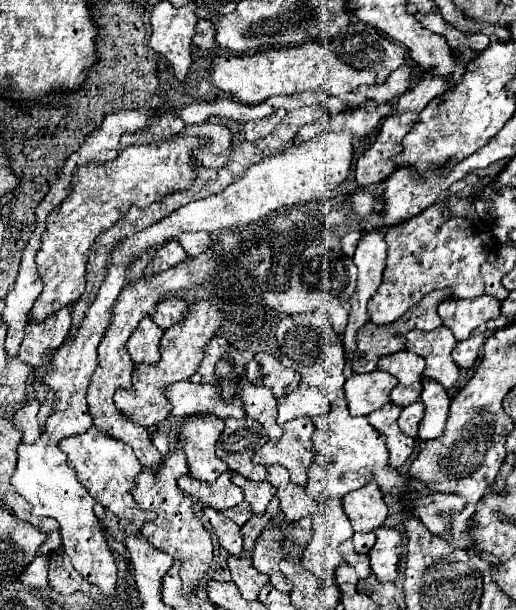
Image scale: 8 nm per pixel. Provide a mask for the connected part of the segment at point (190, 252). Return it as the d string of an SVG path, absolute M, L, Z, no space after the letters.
M183 232L177 236L179 244L187 252L187 256L197 256L201 252L207 252L213 248L213 240L207 232Z

